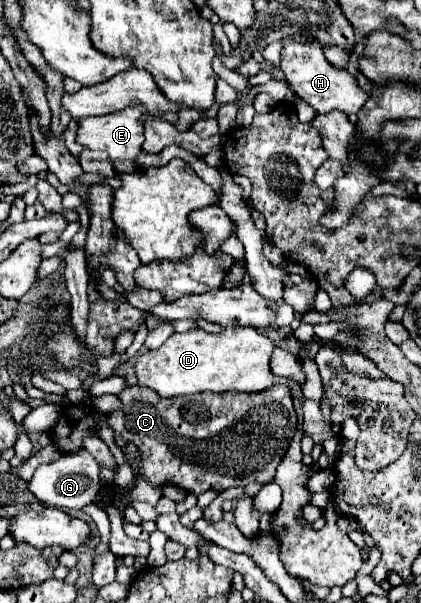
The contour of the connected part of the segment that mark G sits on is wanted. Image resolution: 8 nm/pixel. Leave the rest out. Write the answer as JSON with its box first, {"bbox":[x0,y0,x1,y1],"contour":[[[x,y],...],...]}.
{"bbox":[27,450,101,510],"contour":[[[79,450],[77,454],[65,454],[55,462],[39,466],[35,470],[33,478],[29,480],[27,488],[45,506],[53,506],[53,508],[61,508],[61,510],[63,508],[81,510],[83,506],[91,504],[95,500],[95,496],[99,494],[99,490],[101,490],[99,466],[87,450]]]}

